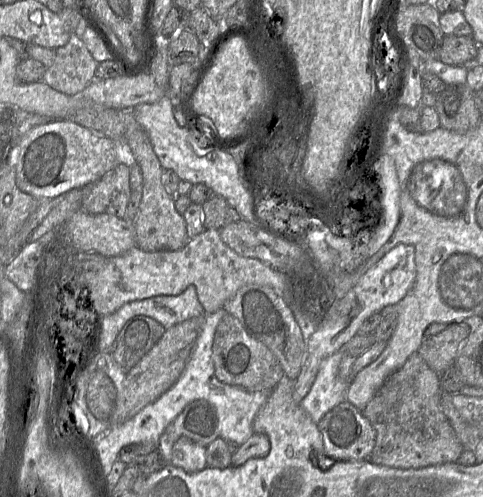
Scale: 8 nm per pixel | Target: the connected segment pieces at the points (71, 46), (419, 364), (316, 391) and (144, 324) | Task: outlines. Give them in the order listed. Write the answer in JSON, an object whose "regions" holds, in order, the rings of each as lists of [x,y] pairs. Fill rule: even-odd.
{"regions":[[[[75,33],[66,45],[55,49],[55,52],[55,60],[46,69],[42,81],[58,92],[79,94],[95,79],[99,63]]],[[[418,352],[412,354],[402,367],[386,379],[362,410],[376,433],[375,446],[369,460],[377,465],[401,469],[457,462],[464,446],[441,408],[442,393],[440,375],[428,366]]],[[[339,350],[321,362],[312,387],[301,403],[301,407],[316,424],[336,405],[346,401],[350,380],[344,380],[339,375],[343,356],[344,353]]],[[[138,315],[128,320],[111,347],[114,361],[126,372],[160,340],[166,329],[157,320]]]]}

